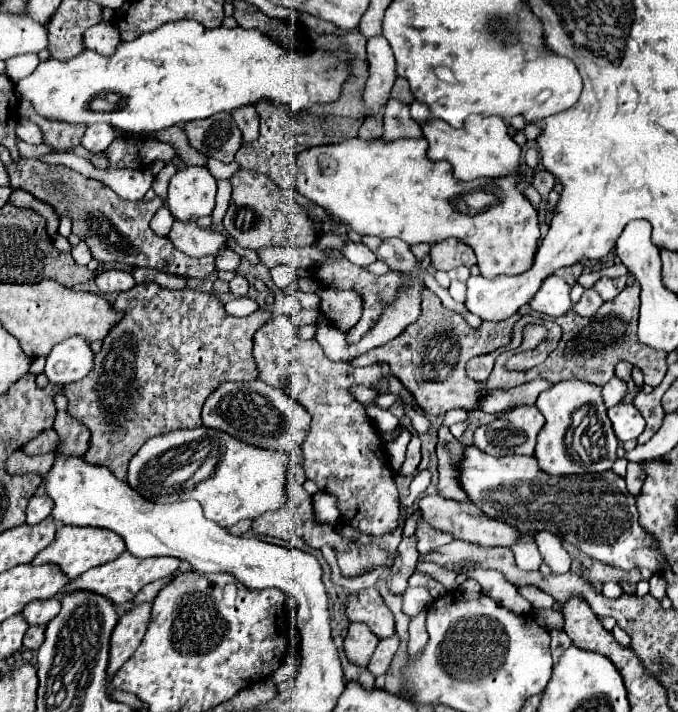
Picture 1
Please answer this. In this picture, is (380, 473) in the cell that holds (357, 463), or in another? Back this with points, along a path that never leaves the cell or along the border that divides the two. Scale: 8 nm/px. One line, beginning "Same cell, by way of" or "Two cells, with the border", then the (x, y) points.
Same cell, by way of (365, 473)

